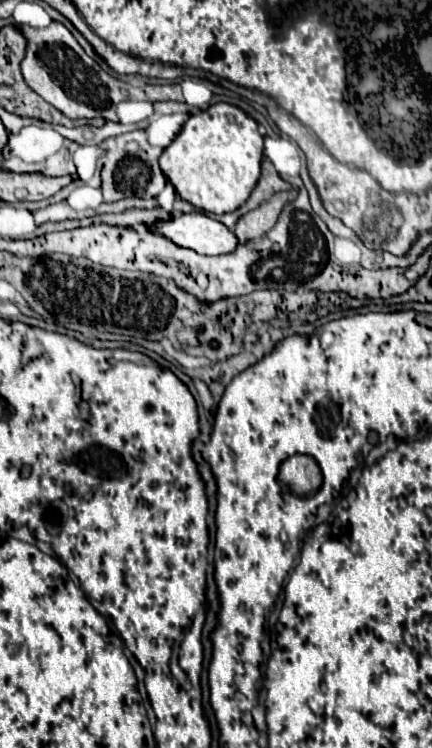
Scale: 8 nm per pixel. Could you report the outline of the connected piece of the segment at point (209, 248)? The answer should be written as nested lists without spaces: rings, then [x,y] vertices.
[[[180,213],[166,221],[156,221],[152,233],[170,239],[178,247],[192,249],[200,255],[222,255],[236,249],[238,239],[226,225],[210,219],[204,213]]]

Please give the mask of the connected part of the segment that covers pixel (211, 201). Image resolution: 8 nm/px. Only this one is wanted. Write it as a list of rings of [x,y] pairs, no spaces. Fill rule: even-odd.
[[[214,103],[214,105],[210,105],[208,109],[204,109],[204,111],[188,117],[188,121],[186,121],[184,127],[182,127],[182,131],[176,135],[176,139],[174,139],[174,141],[164,149],[164,153],[160,155],[160,169],[162,169],[162,173],[168,177],[168,181],[174,185],[176,193],[178,193],[184,201],[192,203],[192,205],[198,207],[198,209],[206,209],[208,213],[230,213],[230,211],[238,209],[240,205],[244,205],[246,199],[248,199],[248,195],[250,195],[250,191],[254,189],[254,185],[256,185],[256,181],[258,181],[258,175],[260,175],[260,161],[262,161],[262,155],[264,155],[262,151],[264,151],[264,137],[262,137],[260,131],[258,131],[258,123],[256,123],[246,111],[242,111],[242,109],[236,107],[236,105],[230,105],[230,103]]]

